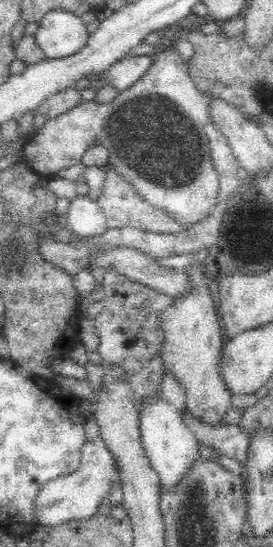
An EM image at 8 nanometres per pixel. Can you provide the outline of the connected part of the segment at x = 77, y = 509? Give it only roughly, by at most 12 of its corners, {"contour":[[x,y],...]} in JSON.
{"contour":[[92,415],[80,466],[32,498],[34,527],[90,518],[117,479]]}

